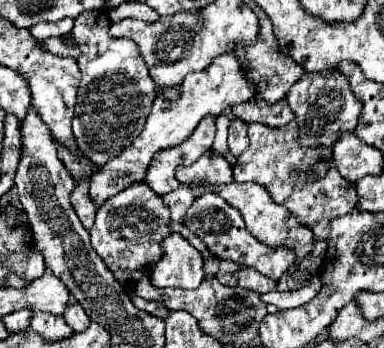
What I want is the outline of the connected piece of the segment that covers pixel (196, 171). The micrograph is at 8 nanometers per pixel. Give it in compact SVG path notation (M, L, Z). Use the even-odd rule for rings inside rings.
M207 151L199 163L193 163L191 167L179 167L177 169L177 181L181 185L189 185L193 181L211 183L211 187L227 185L233 181L233 167L215 151Z

